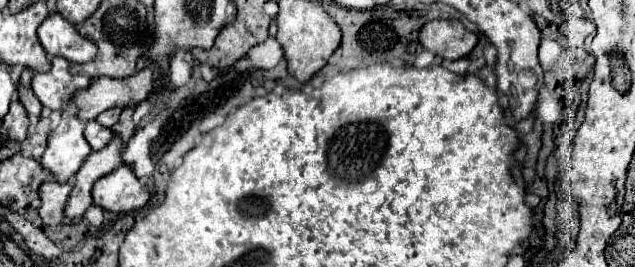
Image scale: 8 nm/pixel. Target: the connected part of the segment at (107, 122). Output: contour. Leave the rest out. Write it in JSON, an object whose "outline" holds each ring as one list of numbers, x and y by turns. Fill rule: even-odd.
{"outline":[[112,108,112,110,106,110,106,112,102,112,96,120,102,124,102,126,106,126,106,128,110,128,110,126,114,126,116,122,118,122,118,116,120,116,120,108]]}

